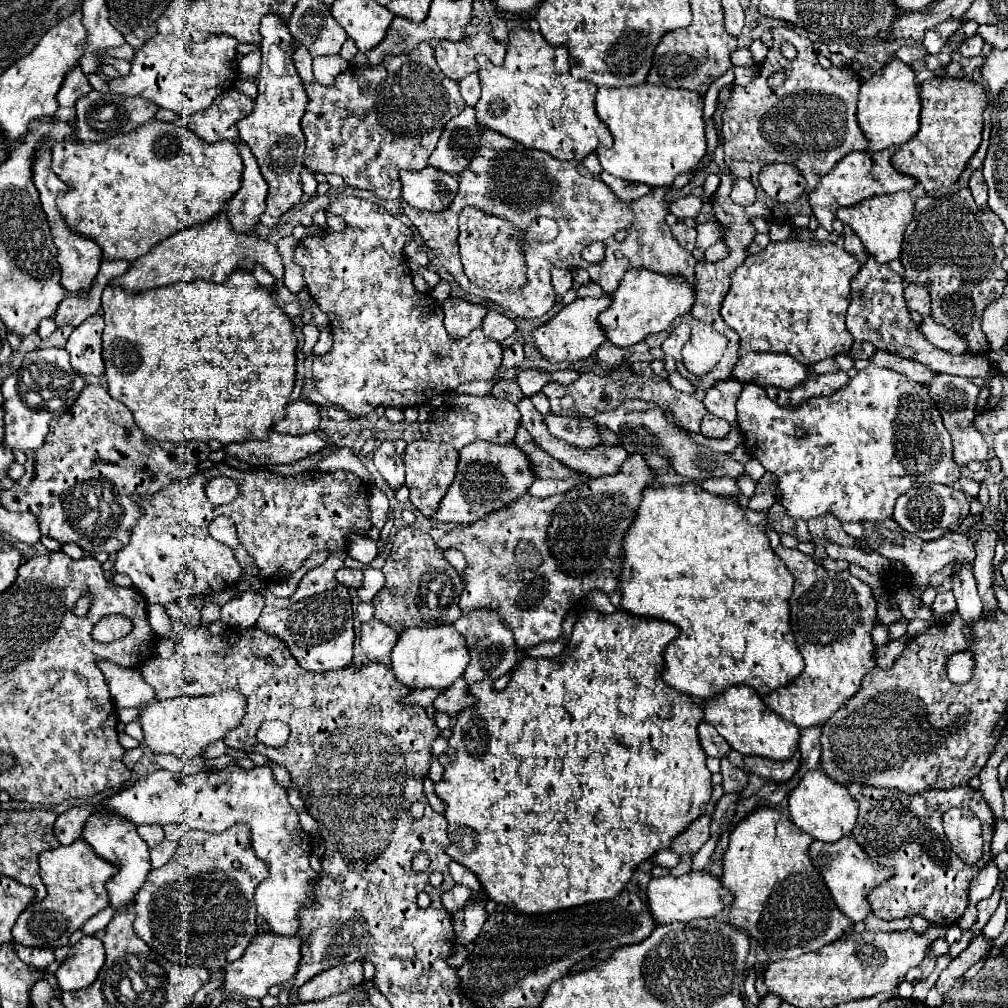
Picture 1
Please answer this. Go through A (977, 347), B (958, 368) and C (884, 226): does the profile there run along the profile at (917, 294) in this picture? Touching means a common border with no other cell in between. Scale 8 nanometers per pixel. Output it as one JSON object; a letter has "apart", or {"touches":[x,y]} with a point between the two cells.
{"A":{"touches":[926,290]},"B":{"touches":[904,297]},"C":"apart"}

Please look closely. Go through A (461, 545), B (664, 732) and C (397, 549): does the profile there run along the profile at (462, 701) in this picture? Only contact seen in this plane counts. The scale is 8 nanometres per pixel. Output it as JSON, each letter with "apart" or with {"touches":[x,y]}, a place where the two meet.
{"A":"apart","B":{"touches":[468,707]},"C":"apart"}

